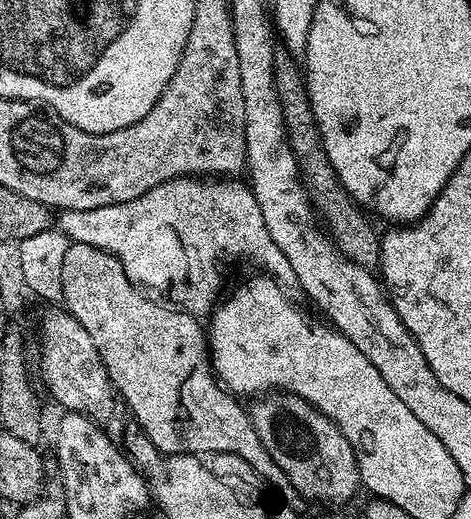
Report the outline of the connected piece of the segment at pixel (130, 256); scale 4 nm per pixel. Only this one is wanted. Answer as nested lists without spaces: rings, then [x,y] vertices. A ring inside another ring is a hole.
[[[202,176],[173,178],[164,184],[156,184],[156,188],[144,192],[144,196],[136,196],[136,200],[91,210],[61,211],[56,226],[71,242],[92,244],[92,248],[114,254],[132,285],[161,300],[170,309],[206,316],[220,298],[218,289],[222,286],[222,278],[218,275],[218,261],[221,258],[251,258],[275,283],[294,282],[292,264],[288,264],[284,252],[280,252],[272,241],[268,224],[264,224],[264,215],[260,213],[260,204],[256,204],[256,196],[245,181],[238,181],[242,180],[207,180]]]

